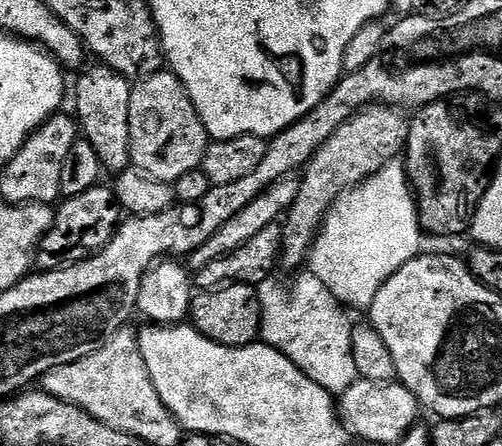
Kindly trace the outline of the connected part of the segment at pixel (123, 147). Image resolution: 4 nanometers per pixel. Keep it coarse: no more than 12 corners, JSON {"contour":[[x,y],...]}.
{"contour":[[104,64],[71,102],[106,171],[130,169],[134,83]]}

